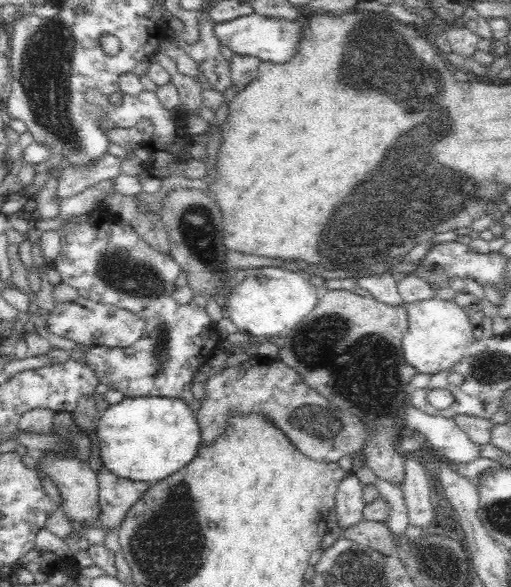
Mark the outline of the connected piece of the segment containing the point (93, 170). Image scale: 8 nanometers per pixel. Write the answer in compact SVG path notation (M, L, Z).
M105 152L97 161L89 163L89 165L63 168L61 177L58 180L59 189L57 189L56 197L73 197L100 183L100 181L115 180L120 174L119 167L121 162L121 158L115 156L115 154Z

